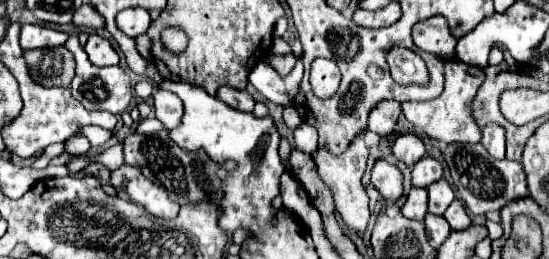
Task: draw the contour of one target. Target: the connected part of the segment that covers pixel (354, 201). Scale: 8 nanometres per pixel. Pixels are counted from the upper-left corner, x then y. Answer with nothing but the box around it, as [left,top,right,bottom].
[314,135,370,235]

